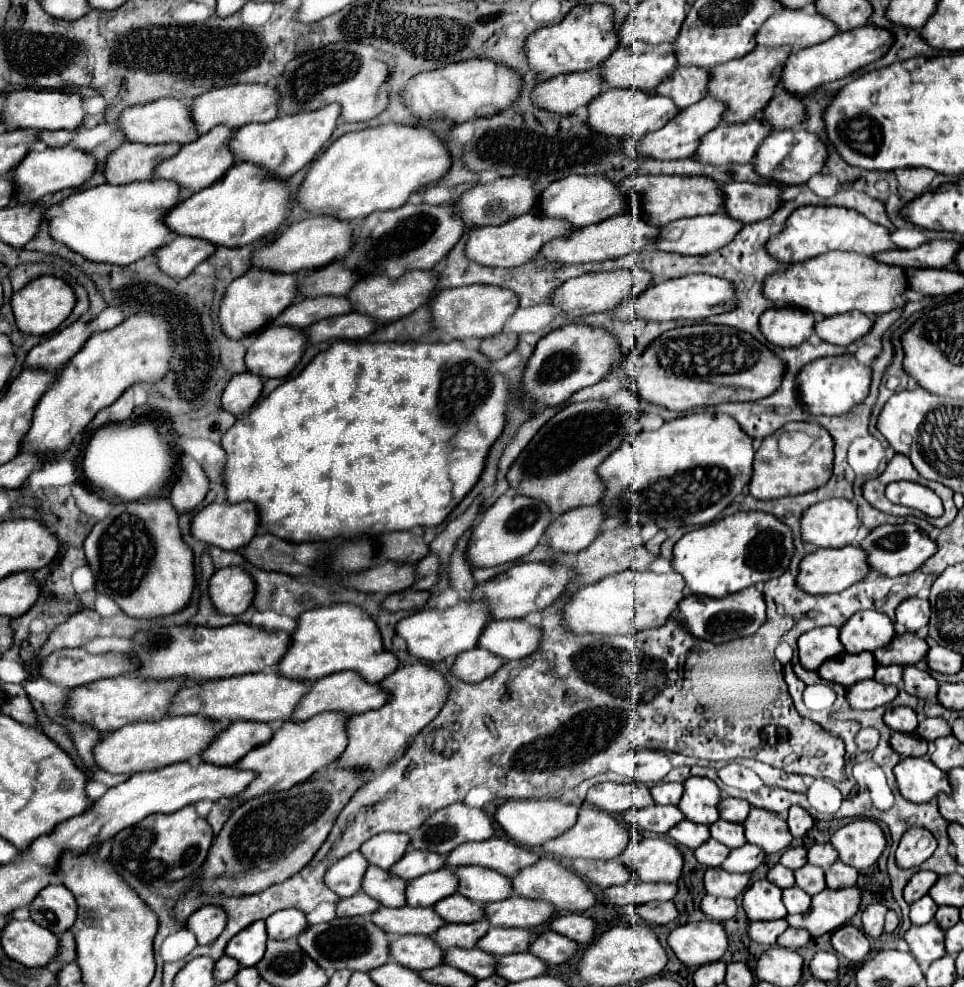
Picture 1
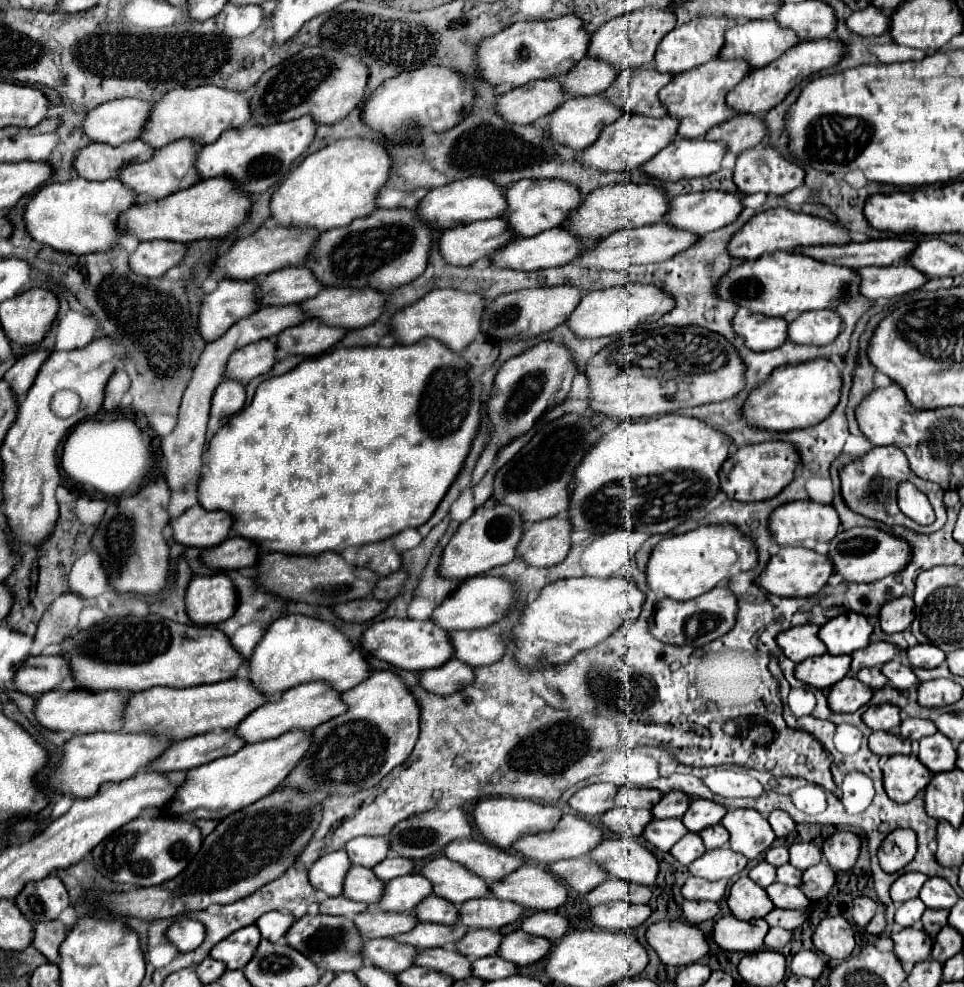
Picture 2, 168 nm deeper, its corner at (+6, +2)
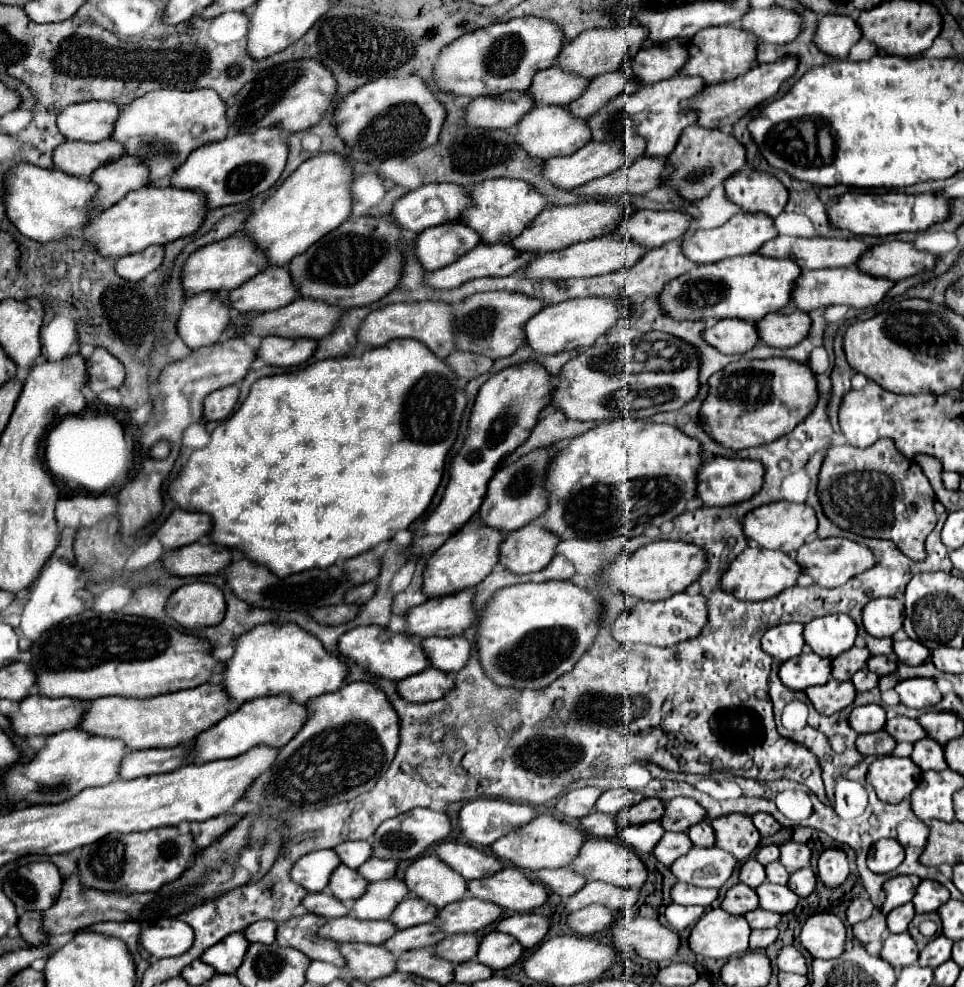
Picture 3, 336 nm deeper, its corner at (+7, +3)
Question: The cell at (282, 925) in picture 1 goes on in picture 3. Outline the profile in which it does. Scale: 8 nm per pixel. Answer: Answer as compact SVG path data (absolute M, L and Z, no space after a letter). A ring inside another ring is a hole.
M262 919L262 921L256 921L252 923L246 931L244 931L246 939L250 943L264 943L264 945L270 945L276 941L276 923L270 921L270 919Z

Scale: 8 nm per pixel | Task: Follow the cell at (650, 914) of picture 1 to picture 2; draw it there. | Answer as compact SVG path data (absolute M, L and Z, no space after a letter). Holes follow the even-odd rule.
M609 902L609 904L599 904L589 910L589 920L603 930L629 930L637 928L651 916L649 906L637 906L629 902Z

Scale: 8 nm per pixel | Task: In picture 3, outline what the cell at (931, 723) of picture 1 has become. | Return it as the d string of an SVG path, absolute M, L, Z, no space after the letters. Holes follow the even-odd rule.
M894 717L886 723L884 729L892 737L896 737L896 741L908 741L908 743L916 743L918 739L924 739L928 735L916 719L908 719L908 717Z

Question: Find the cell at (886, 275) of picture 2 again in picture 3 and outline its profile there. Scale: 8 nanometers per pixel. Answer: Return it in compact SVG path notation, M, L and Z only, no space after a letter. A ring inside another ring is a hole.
M858 267L814 269L814 271L804 271L800 281L796 283L794 305L804 311L814 311L818 307L830 307L830 305L850 305L850 307L862 309L862 307L880 303L892 287L894 287L894 281L868 275L868 273L860 271Z

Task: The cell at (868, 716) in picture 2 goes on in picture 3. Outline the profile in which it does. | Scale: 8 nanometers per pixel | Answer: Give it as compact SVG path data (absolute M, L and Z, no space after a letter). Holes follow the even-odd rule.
M862 705L852 711L848 721L858 733L876 733L886 725L886 711L880 705Z

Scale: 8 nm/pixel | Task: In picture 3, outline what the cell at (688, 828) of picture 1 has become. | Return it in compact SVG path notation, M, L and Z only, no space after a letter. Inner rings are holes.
M650 821L650 823L642 823L642 825L628 825L626 829L620 831L620 837L636 851L650 853L658 845L658 841L662 839L664 833L666 831L660 821Z

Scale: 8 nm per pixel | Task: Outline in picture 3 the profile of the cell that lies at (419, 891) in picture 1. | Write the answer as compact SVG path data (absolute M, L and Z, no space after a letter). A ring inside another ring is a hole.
M392 877L368 885L366 893L354 901L352 915L360 919L388 919L396 905L410 897L410 889L404 881Z

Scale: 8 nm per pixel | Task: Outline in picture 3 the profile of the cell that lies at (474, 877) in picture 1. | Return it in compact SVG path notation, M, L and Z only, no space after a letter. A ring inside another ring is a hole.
M436 855L418 857L406 869L404 881L412 889L412 895L426 899L438 909L452 901L464 899L468 893L466 879L460 873L448 869L448 865Z

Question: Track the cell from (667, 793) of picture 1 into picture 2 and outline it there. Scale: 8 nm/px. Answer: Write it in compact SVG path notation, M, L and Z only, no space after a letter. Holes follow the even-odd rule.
M621 786L617 796L615 796L615 804L623 806L623 808L645 808L649 810L653 804L657 804L657 800L661 798L661 792L653 790L653 788L633 788L633 786ZM637 804L647 804L647 806L637 806Z

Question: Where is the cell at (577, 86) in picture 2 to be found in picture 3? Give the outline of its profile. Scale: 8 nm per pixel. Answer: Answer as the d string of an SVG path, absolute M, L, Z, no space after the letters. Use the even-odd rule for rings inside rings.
M554 65L550 69L536 73L532 87L530 87L530 95L536 97L536 103L540 105L564 105L566 107L572 101L576 101L576 97L580 97L584 89L588 89L588 81L590 79L580 77L576 73L568 73L562 67Z

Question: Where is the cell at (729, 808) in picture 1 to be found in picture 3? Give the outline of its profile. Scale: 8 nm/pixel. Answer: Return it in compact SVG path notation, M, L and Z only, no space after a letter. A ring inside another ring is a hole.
M676 797L676 799L668 801L668 811L660 819L660 823L664 825L666 831L688 833L688 829L692 825L706 821L706 817L708 817L708 813L706 813L706 809L700 807L698 801L692 801L690 797Z

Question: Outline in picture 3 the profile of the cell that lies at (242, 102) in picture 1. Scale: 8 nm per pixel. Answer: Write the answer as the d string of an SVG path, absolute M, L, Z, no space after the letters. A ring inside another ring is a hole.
M160 89L146 93L146 97L140 97L122 109L112 139L120 141L128 155L138 155L148 161L150 183L154 185L172 175L188 159L188 153L200 145L222 141L226 135L226 103L214 89Z

